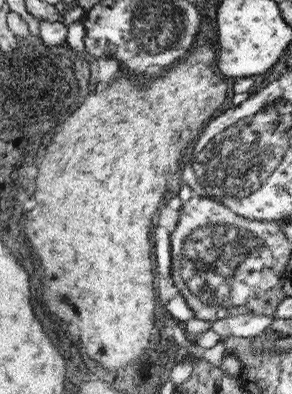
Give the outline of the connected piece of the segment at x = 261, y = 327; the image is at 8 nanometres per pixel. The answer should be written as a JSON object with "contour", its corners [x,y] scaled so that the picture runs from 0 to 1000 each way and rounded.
{"contour":[[[842,794],[822,799],[801,799],[798,805],[747,810],[726,817],[726,830],[747,850],[757,853],[753,863],[774,860],[784,853],[842,855],[856,858],[911,845],[918,827],[928,822],[928,812],[945,802],[918,802],[897,794]]]}

